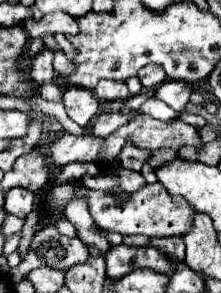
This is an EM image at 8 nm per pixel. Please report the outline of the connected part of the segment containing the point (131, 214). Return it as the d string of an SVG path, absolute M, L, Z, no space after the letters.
M72 183L56 185L50 189L46 213L48 215L62 213L66 203L72 201L76 195L82 195L86 199L90 215L100 229L116 231L120 235L146 235L146 237L180 235L180 233L186 233L186 225L190 225L190 213L194 213L194 209L190 209L182 197L170 197L170 193L164 189L162 183L144 185L140 191L128 195L128 199L122 201L120 205L116 203L114 193L102 193L102 191L94 191L94 189L88 189L84 185L72 185Z

